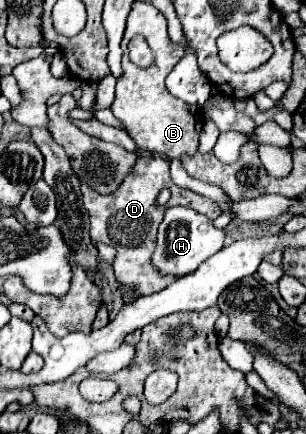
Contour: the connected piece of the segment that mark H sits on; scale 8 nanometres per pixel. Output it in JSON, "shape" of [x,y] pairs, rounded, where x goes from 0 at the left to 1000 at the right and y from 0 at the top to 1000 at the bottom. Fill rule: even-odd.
{"shape":[[[595,472],[542,477],[536,509],[523,514],[523,528],[516,528],[516,565],[510,565],[510,588],[497,606],[529,629],[601,638],[641,624],[654,606],[667,606],[706,578],[719,578],[732,569],[732,546],[739,546],[739,532],[706,528],[699,514],[673,495],[654,495],[634,482],[614,482]]]}

